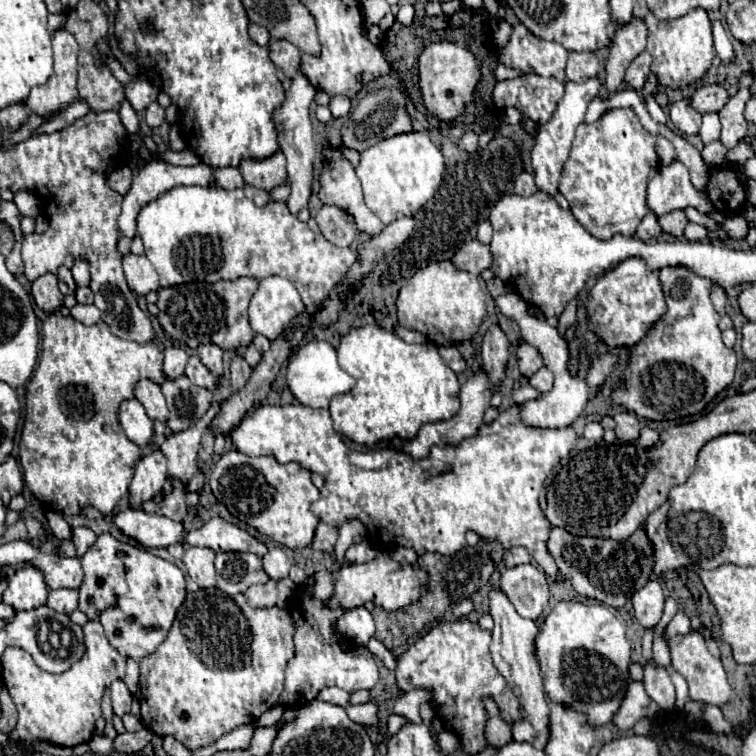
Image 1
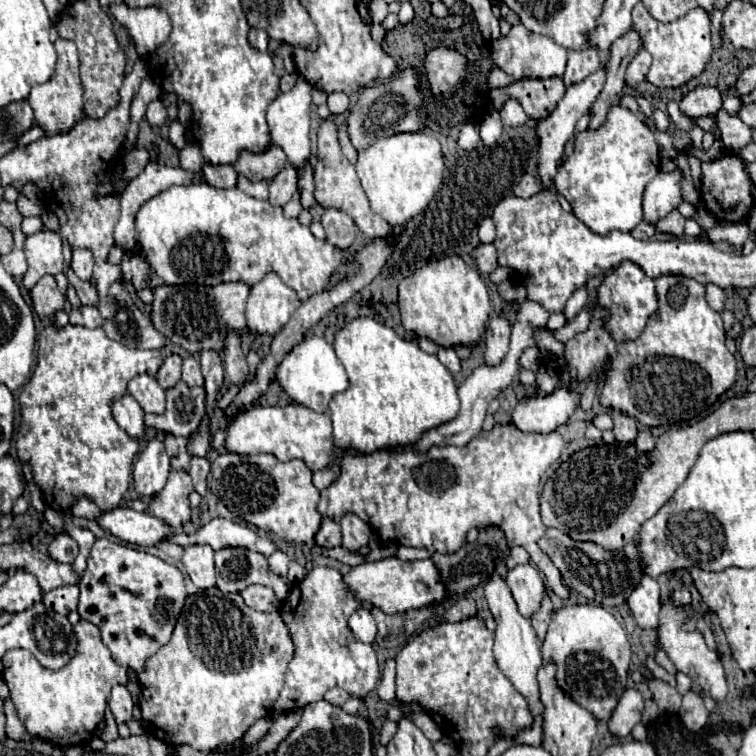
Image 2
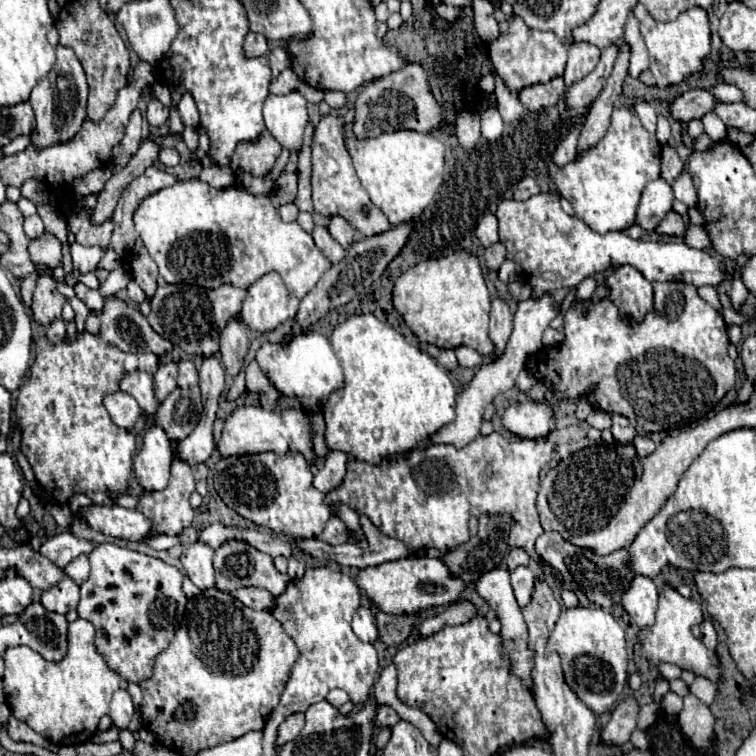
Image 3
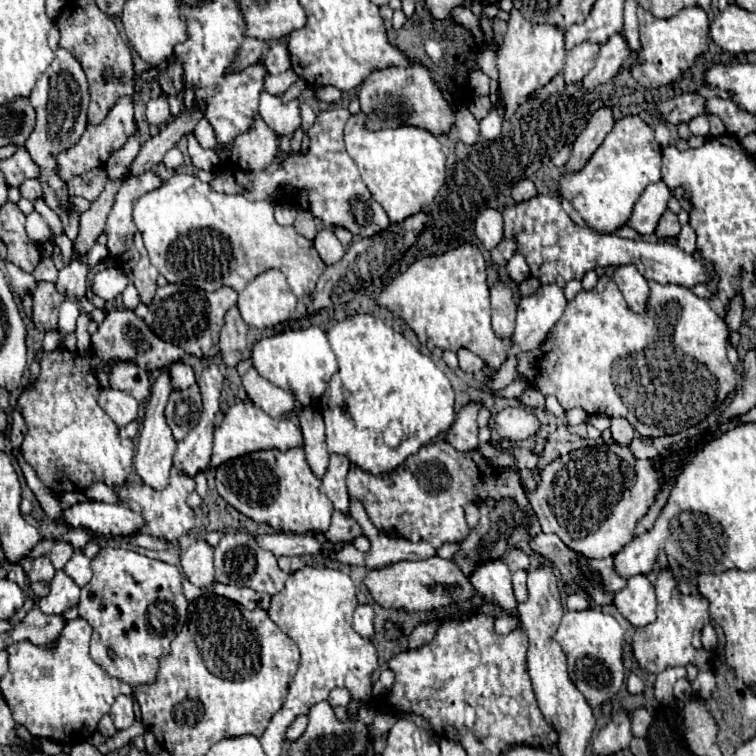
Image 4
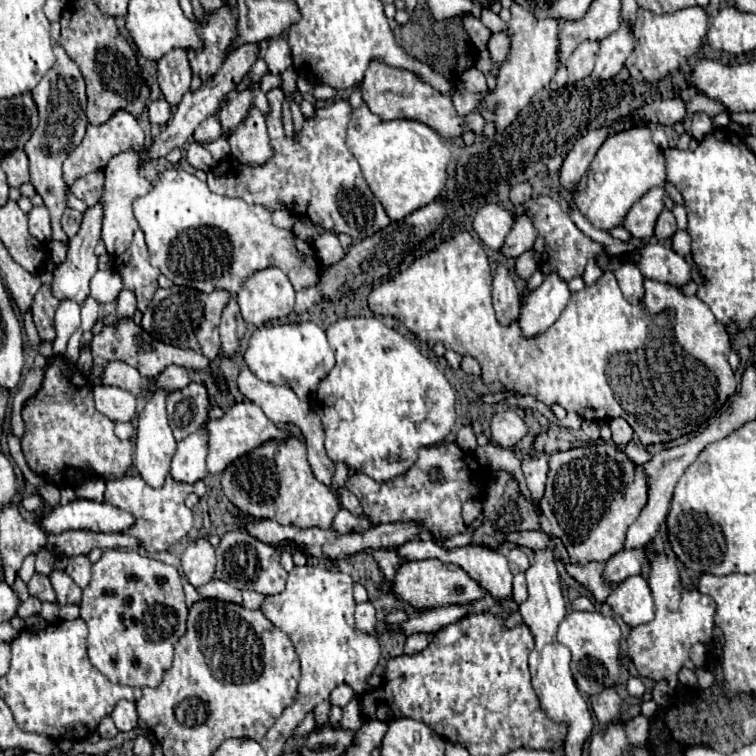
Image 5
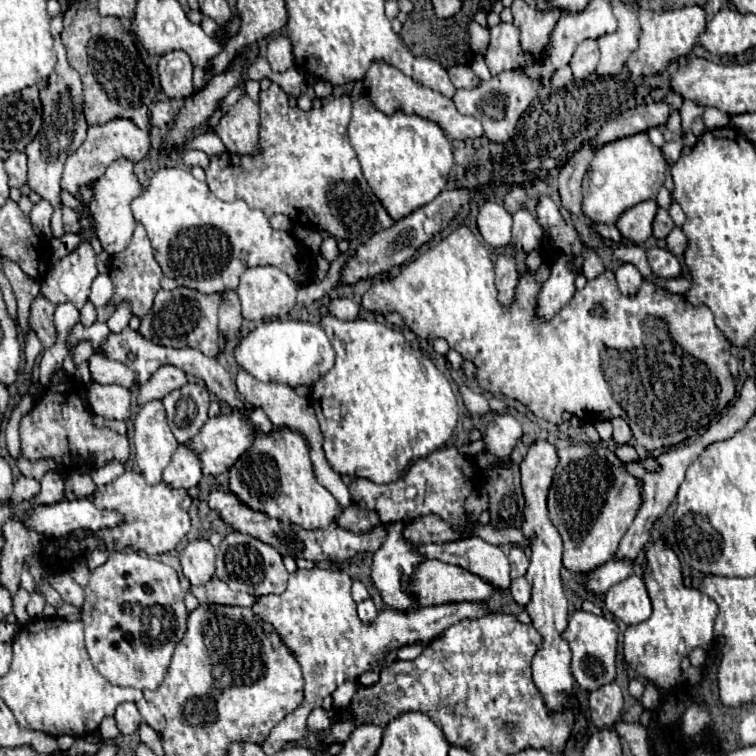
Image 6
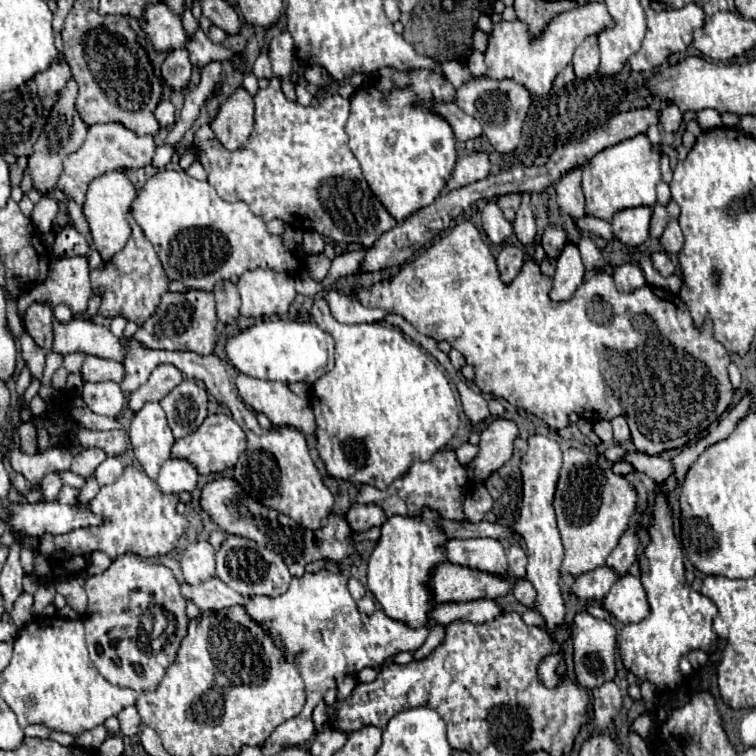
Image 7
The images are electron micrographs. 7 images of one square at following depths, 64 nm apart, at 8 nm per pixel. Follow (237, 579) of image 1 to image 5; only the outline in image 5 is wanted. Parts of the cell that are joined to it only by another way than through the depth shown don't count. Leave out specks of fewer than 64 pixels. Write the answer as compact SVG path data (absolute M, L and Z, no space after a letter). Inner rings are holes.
M246 530L226 532L220 538L220 544L216 548L216 558L218 558L216 578L232 584L234 588L254 590L264 596L278 594L284 590L288 572L280 566L280 554L270 544L264 544L264 542L256 540L254 536L250 536Z

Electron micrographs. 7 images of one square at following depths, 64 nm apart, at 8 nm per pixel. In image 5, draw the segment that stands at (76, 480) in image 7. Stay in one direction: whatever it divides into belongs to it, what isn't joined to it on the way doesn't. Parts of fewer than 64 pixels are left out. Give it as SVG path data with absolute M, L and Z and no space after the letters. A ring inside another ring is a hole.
M90 478L82 484L76 486L76 494L78 498L86 498L86 500L104 500L104 490L106 490L106 482L102 478Z

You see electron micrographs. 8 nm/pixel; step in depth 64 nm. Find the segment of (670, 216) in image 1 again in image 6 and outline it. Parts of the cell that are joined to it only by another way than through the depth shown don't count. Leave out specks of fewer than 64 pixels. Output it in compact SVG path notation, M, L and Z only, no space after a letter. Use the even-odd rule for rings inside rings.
M660 208L654 218L654 238L666 238L672 232L672 228L674 228L674 222L672 222L668 210Z

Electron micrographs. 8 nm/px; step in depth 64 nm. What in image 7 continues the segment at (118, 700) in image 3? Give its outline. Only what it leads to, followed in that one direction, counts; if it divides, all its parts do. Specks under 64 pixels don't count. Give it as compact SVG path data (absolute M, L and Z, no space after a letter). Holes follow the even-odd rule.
M136 706L122 708L122 712L118 714L118 720L120 720L120 732L124 736L134 736L134 734L140 732L142 720L140 720L140 714L138 714Z

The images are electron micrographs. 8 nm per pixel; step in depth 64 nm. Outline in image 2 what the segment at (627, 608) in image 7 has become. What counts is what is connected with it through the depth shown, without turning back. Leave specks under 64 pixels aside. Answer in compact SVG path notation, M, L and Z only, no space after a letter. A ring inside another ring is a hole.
M644 576L640 588L636 588L628 596L628 606L634 614L634 620L644 630L654 630L658 626L658 612L660 612L660 586L654 578Z

